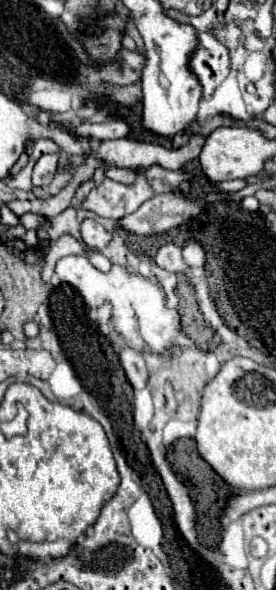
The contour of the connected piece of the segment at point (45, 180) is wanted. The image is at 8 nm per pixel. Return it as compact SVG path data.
M52 152L52 154L44 154L36 166L34 166L34 174L32 174L32 184L34 186L48 186L58 170L58 158L60 152Z

